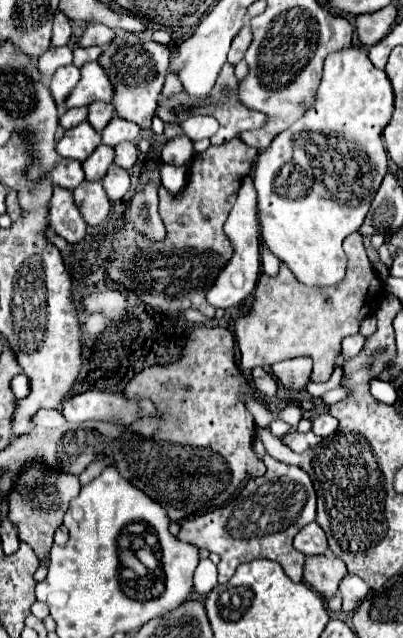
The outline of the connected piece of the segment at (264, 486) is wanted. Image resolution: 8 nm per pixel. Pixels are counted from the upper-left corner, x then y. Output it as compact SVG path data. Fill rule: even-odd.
M264 454L264 464L268 468L266 476L252 478L228 506L184 522L176 536L180 542L220 556L219 584L228 582L242 562L256 558L276 560L292 582L302 582L304 554L292 548L292 538L316 518L316 492L302 468L286 466L270 454Z

